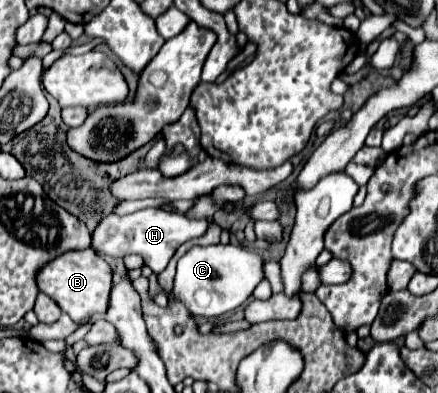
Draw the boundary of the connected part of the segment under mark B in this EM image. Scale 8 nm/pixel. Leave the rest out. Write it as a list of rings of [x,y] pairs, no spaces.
[[[91,247],[67,251],[37,271],[39,291],[51,297],[63,313],[73,321],[83,321],[87,315],[101,315],[107,309],[107,297],[111,291],[111,267]]]

